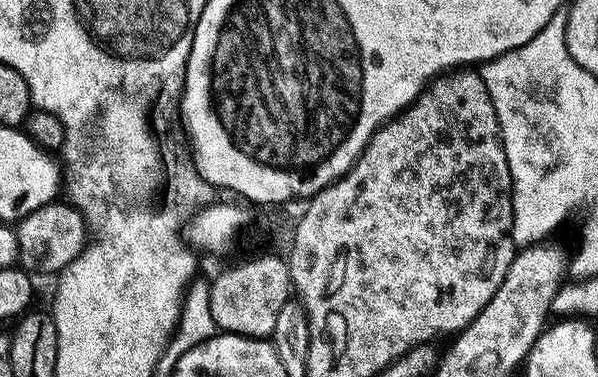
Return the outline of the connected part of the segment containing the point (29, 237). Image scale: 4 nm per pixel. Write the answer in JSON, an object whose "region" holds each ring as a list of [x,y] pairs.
{"region":[[[71,203],[43,205],[18,222],[16,238],[20,244],[18,261],[25,270],[36,273],[59,274],[89,244],[90,226],[83,213]]]}

